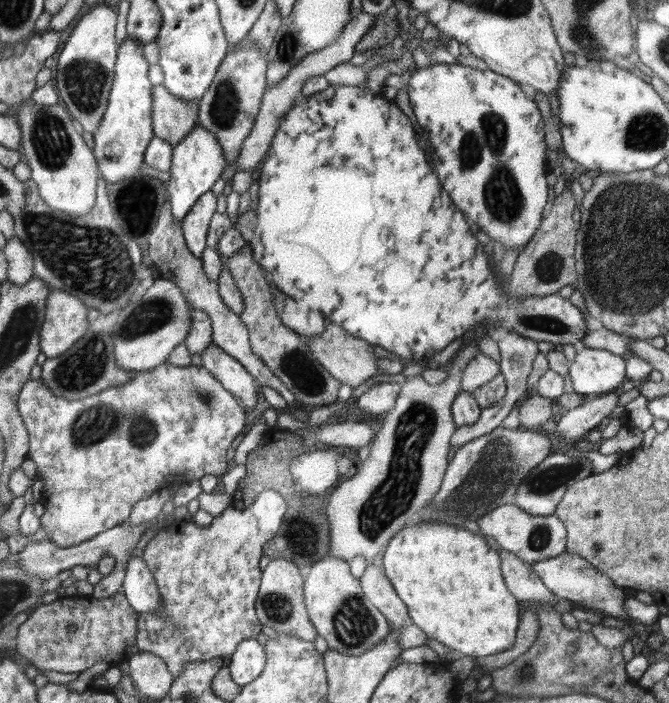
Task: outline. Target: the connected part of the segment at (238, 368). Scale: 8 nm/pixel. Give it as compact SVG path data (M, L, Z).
M210 344L202 354L202 367L250 411L258 404L258 383L234 357Z

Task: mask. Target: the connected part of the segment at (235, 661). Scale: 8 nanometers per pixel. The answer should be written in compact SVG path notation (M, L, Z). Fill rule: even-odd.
M256 639L242 640L230 658L230 676L238 685L251 683L264 670L266 659L265 647Z

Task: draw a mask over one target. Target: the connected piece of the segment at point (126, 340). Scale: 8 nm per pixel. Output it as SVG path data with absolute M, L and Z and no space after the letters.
M154 279L152 286L146 293L135 302L130 302L123 309L117 312L117 320L114 322L114 355L116 355L116 363L118 367L130 370L133 375L138 372L151 372L154 367L167 362L170 353L178 344L184 343L190 328L192 328L192 312L193 308L188 305L182 289L174 284L174 281L164 279Z

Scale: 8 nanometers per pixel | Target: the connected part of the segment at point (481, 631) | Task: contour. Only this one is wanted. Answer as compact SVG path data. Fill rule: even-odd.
M409 523L393 535L385 550L382 552L383 572L390 585L394 588L396 595L407 607L411 622L414 623L422 633L429 639L434 639L440 644L450 649L450 656L453 660L460 660L464 656L483 657L496 653L507 651L512 648L517 638L518 625L520 624L520 606L518 600L508 591L501 574L501 560L498 554L498 548L495 547L485 536L479 533L474 534L463 526L452 526L452 524L432 524Z

